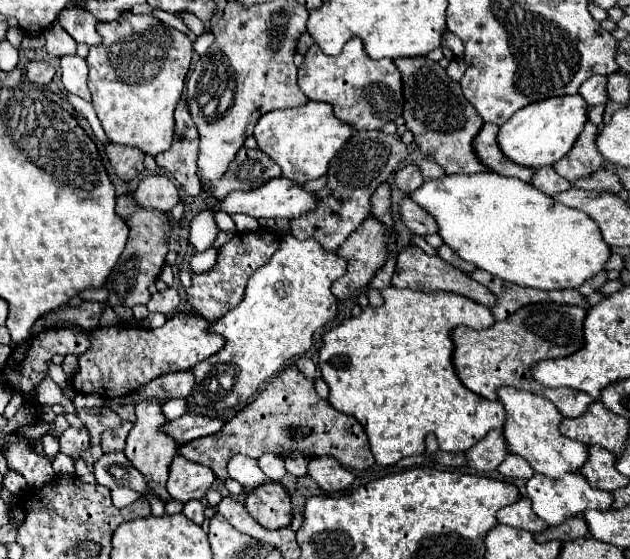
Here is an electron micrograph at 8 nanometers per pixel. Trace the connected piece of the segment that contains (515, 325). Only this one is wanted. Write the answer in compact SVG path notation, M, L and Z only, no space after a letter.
M531 304L503 322L495 322L487 330L473 330L469 326L459 326L453 330L455 342L455 368L461 382L481 394L487 400L497 400L497 390L501 386L515 386L519 390L527 390L539 396L549 398L559 412L567 418L579 418L587 412L587 406L595 402L593 396L573 390L573 388L545 388L533 376L531 368L549 358L563 358L571 356L583 348L583 320L587 310L581 306L565 306L565 304Z

